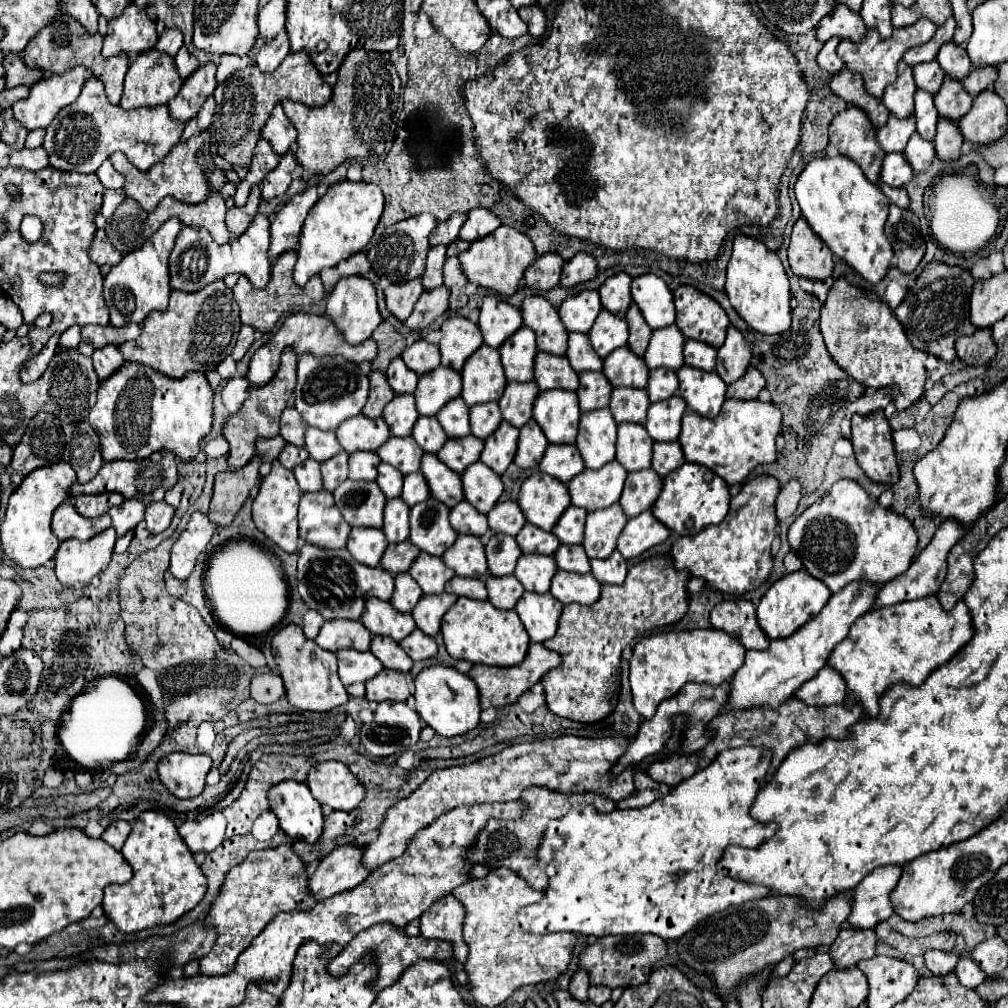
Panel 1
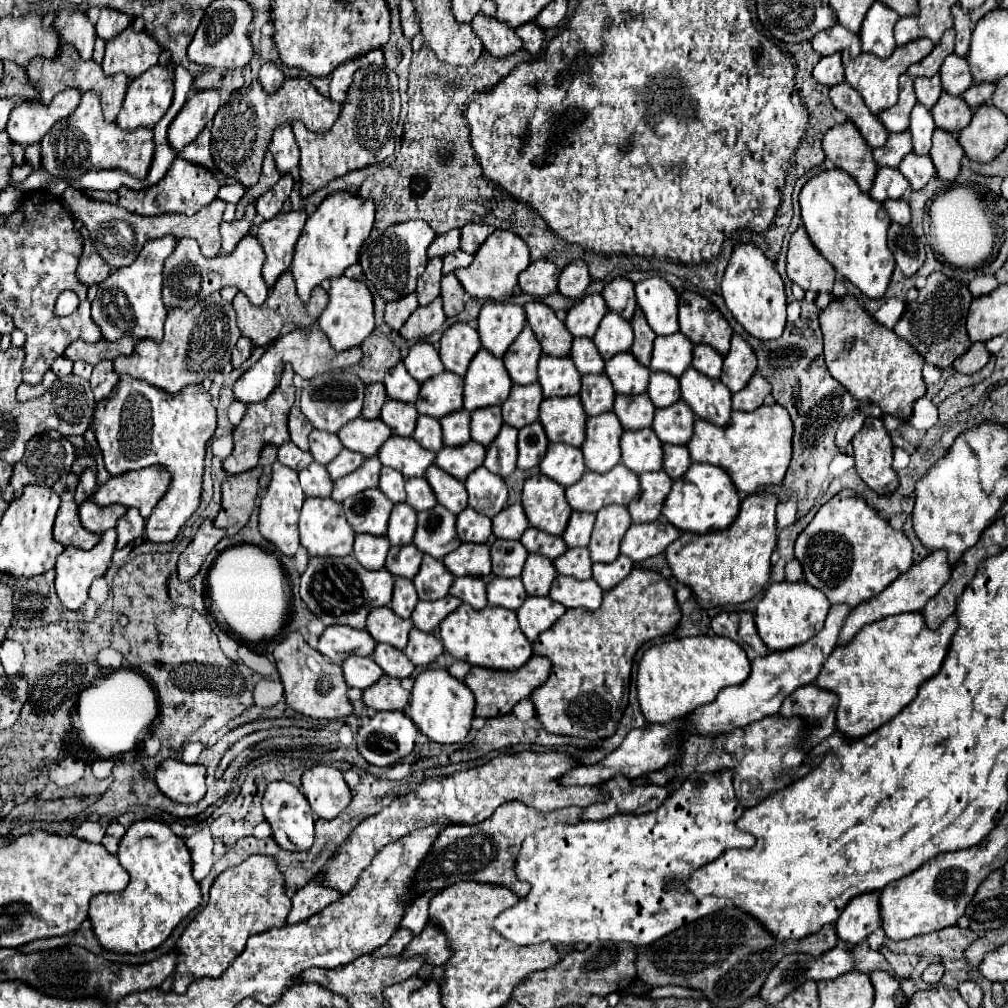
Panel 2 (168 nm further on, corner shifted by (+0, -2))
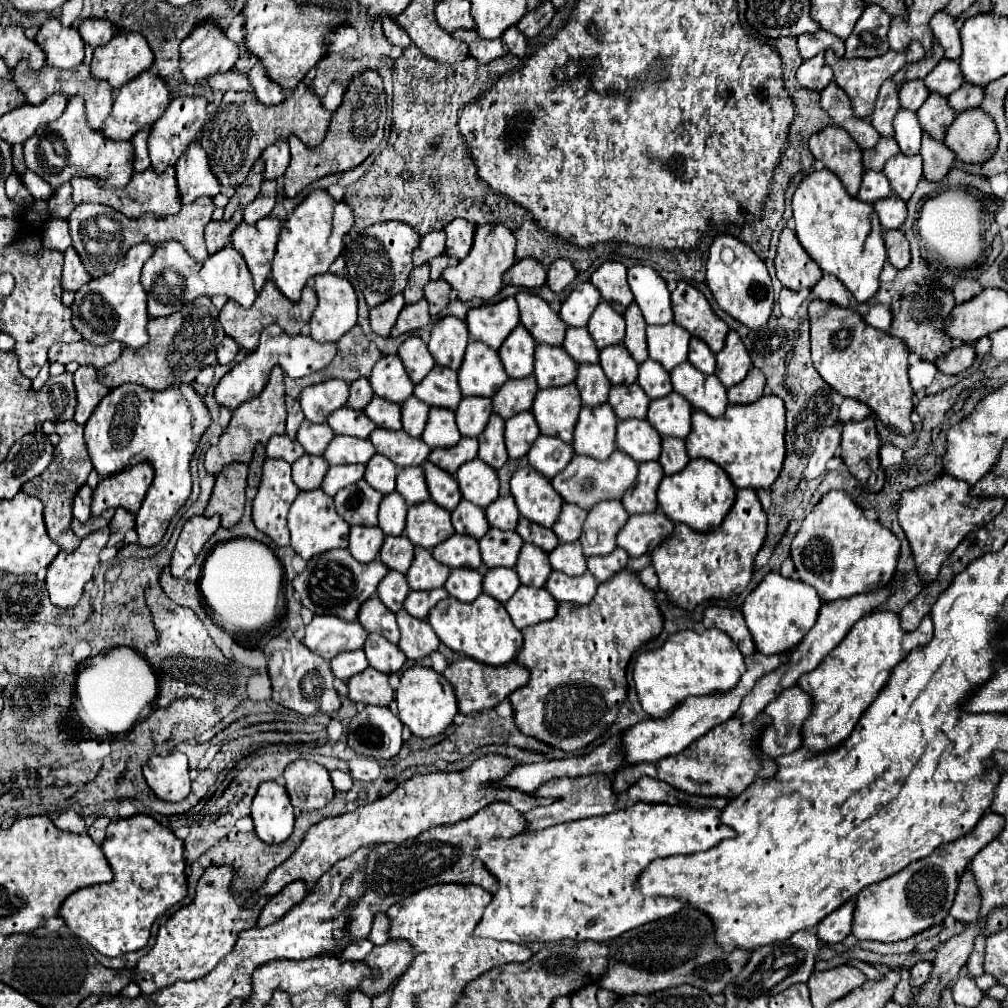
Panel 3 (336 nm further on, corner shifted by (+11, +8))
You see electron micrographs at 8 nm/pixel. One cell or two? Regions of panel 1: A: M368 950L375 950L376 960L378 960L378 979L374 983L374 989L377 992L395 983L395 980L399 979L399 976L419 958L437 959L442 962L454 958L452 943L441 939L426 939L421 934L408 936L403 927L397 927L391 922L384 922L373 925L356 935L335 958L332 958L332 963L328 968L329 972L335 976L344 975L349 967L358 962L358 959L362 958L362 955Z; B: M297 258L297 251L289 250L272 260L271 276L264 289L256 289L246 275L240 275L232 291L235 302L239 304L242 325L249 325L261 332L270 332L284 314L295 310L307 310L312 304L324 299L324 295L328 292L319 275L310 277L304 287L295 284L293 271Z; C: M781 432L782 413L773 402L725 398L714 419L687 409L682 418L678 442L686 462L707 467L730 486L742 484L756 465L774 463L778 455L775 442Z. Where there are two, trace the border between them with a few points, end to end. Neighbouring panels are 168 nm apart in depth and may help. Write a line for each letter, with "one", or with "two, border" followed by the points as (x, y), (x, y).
A: one
B: one
C: one

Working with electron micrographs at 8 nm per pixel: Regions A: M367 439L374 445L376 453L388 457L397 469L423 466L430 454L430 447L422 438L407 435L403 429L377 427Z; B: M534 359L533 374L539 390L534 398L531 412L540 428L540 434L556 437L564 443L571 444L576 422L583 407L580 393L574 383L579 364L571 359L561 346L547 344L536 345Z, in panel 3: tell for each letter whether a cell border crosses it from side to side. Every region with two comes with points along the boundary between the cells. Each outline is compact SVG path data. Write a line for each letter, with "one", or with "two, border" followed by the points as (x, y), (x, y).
A: one
B: two, border (573, 383), (556, 386), (539, 389)

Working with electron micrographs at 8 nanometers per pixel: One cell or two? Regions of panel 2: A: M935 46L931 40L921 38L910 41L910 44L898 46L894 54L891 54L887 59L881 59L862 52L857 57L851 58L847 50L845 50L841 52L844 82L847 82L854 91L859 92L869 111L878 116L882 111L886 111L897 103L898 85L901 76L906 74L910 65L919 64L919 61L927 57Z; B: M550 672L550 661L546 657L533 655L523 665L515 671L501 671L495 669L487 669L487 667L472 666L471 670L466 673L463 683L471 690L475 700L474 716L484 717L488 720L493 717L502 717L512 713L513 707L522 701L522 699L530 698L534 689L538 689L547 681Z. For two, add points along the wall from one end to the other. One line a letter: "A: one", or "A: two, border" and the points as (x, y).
A: one
B: one

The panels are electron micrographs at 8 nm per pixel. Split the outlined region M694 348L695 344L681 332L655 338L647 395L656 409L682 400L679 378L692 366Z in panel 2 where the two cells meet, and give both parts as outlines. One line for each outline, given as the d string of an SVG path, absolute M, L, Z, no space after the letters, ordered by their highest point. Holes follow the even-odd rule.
M681 332L657 336L648 368L680 378L692 366L694 348L695 344Z
M652 372L649 379L647 395L656 409L669 407L682 400L679 378L669 373Z

